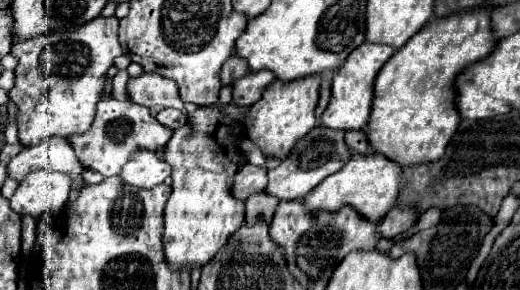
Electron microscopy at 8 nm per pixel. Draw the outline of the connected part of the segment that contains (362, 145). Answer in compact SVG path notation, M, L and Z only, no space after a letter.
M362 130L360 132L346 132L344 134L344 142L346 142L346 146L348 146L352 156L356 156L356 154L366 156L366 154L372 152L372 148L370 148L370 144L366 140L366 134Z

